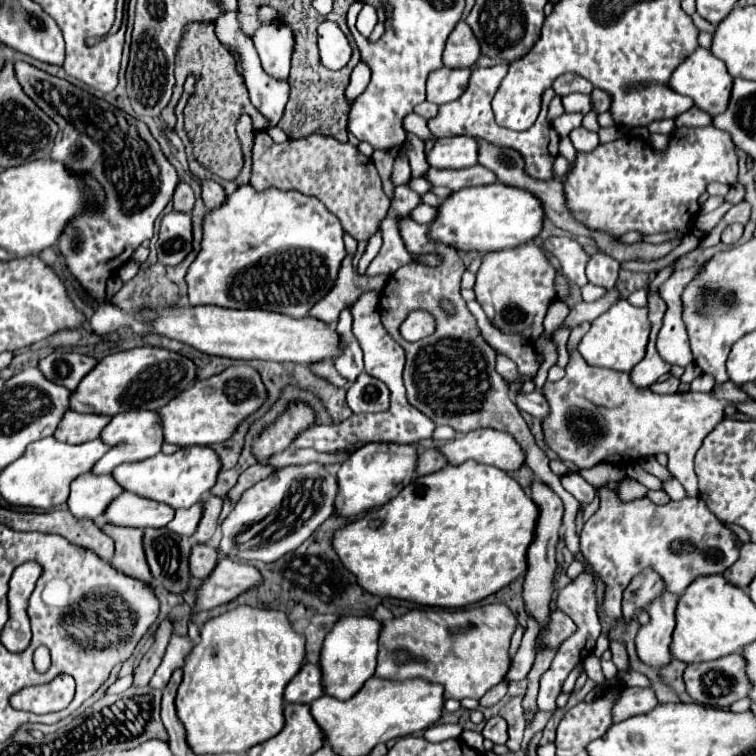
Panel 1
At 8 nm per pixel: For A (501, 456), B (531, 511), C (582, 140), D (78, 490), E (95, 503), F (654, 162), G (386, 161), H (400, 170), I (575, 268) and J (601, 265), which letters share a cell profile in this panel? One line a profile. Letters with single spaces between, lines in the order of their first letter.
A
B
C
D E
F
G
H
I
J

